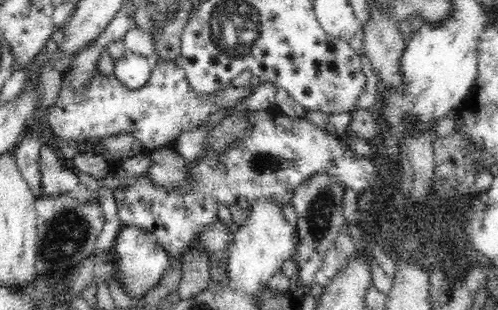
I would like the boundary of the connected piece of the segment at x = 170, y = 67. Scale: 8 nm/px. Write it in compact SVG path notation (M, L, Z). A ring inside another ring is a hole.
M157 58L158 64L151 66L149 80L138 90L130 90L122 86L117 76L102 75L94 72L90 78L90 86L79 94L69 86L67 72L62 74L61 89L58 98L48 109L50 127L62 138L72 140L103 140L118 134L133 134L141 142L147 152L174 144L182 131L196 130L209 120L212 113L223 108L234 108L238 101L252 95L249 87L224 86L222 90L210 92L208 96L197 96L190 88L185 70L180 64L171 60Z

